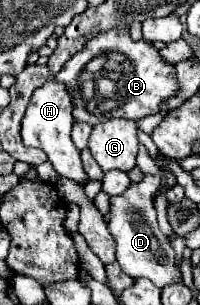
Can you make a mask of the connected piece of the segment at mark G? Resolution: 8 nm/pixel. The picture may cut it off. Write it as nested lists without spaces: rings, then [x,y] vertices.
[[[107,120],[97,124],[89,138],[89,150],[105,172],[133,170],[137,166],[137,148],[137,126],[129,120]]]

